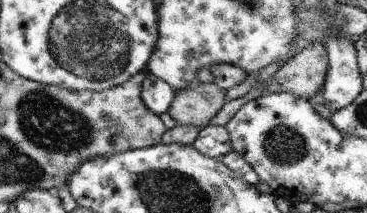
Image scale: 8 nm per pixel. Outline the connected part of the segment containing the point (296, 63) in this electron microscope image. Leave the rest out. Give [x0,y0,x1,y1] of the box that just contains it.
[263,44,329,99]

